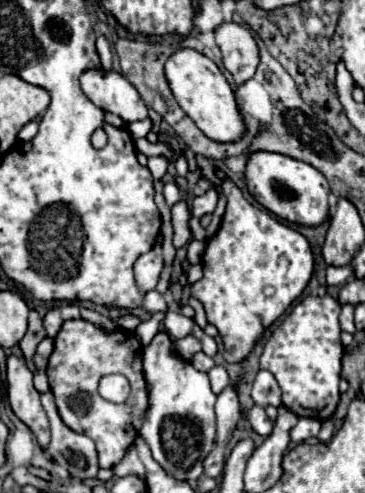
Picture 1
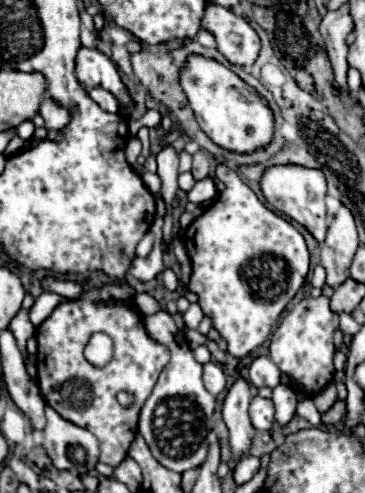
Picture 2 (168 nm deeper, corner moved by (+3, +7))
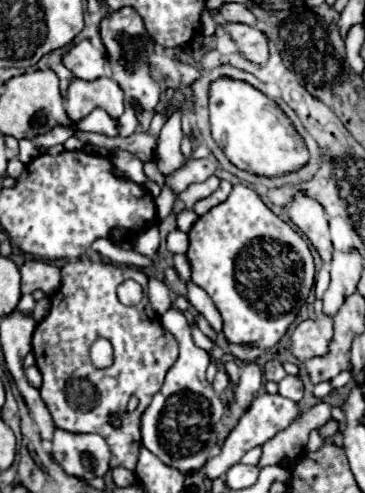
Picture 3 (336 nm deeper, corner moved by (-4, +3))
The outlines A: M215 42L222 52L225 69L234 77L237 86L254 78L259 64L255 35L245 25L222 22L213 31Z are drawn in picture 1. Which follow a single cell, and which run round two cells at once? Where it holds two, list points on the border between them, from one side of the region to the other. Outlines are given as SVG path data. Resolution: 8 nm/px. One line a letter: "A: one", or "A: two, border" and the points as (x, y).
A: one

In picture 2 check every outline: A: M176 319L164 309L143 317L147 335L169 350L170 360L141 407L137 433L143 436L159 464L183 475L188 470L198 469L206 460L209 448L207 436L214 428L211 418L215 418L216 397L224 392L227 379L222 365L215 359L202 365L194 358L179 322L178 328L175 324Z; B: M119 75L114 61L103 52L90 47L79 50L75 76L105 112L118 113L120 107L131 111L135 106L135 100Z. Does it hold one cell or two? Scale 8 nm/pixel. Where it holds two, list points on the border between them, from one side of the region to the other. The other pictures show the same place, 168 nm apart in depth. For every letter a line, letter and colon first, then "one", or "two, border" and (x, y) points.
A: two, border (203, 365), (201, 374), (203, 384), (215, 397)
B: two, border (88, 90), (92, 87), (106, 89), (115, 98), (119, 107)

